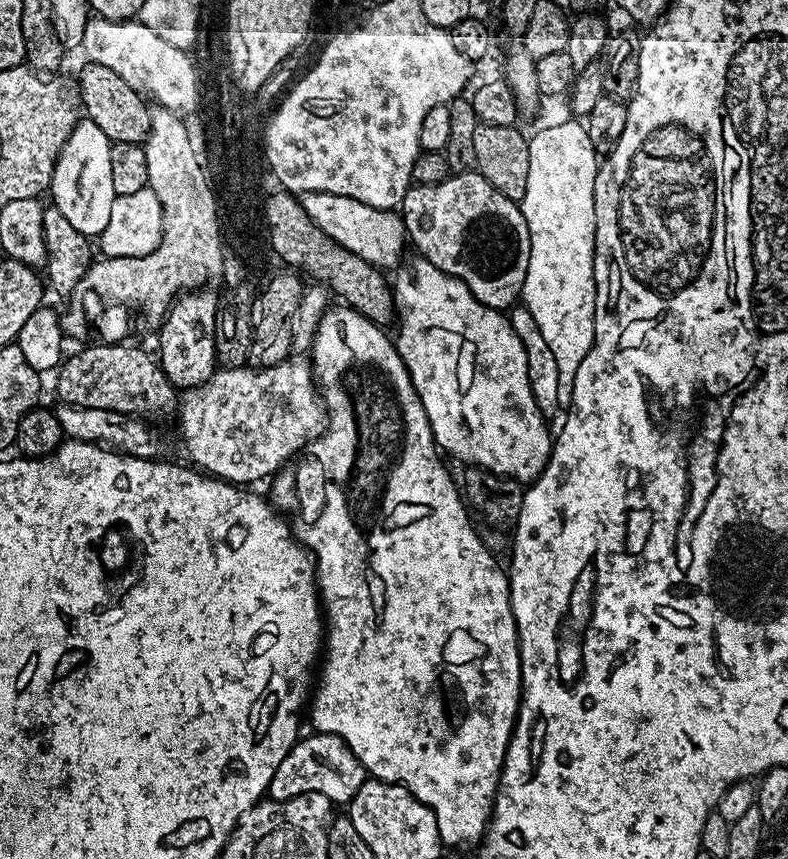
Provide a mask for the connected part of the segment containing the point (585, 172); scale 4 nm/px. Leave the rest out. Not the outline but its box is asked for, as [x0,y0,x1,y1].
[518,119,598,406]

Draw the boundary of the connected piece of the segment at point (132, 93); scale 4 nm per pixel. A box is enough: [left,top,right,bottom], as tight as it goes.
[78,62,152,145]

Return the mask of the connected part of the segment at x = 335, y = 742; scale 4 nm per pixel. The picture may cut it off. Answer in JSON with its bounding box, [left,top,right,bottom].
[267,732,364,805]

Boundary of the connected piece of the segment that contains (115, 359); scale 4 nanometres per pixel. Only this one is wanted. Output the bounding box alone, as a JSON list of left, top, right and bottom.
[55,342,178,414]

